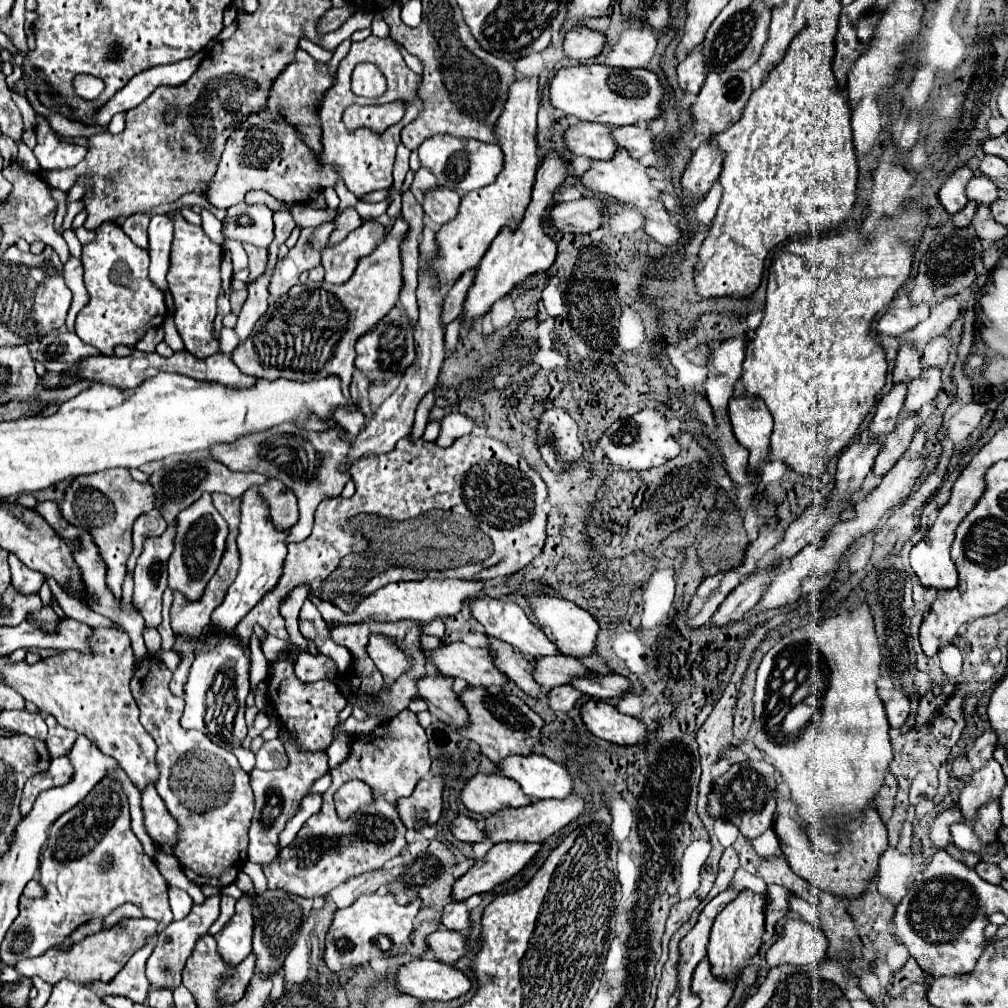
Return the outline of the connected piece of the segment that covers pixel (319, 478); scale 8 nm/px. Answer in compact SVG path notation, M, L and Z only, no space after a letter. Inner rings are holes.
M283 423L281 427L271 427L269 431L261 431L257 435L241 435L241 439L235 439L233 443L211 447L209 453L231 471L255 471L265 477L281 479L299 499L299 521L289 531L285 543L299 543L311 533L317 505L323 499L339 497L345 483L351 479L349 473L339 471L339 463L347 459L349 445L349 437L337 429L313 433L297 429L291 423Z

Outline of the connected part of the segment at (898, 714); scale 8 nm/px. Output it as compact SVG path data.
M879 689L879 699L885 705L891 727L901 727L909 715L909 699L901 689Z

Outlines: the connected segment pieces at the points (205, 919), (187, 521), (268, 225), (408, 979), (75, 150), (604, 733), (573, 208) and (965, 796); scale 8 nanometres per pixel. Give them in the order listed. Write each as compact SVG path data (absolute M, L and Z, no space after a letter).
M213 895L209 899L205 899L203 905L193 905L191 913L185 919L171 921L161 931L161 935L157 935L155 951L151 953L151 957L147 961L147 979L153 985L159 985L159 987L177 987L181 983L181 971L185 967L187 957L193 953L193 947L195 947L197 939L203 937L209 931L209 927L219 917L219 903L221 903L221 895Z
M203 495L191 507L179 513L175 551L169 559L169 589L181 591L185 599L197 601L203 595L203 563L221 563L227 539L227 523L211 503L211 495Z
M241 203L229 207L227 211L229 213L223 235L227 235L229 239L239 239L241 243L269 247L269 243L273 241L273 211L267 205Z
M415 959L395 973L395 987L419 1001L451 1001L471 989L471 981L453 965L435 959Z
M37 117L35 131L37 131L37 147L33 149L33 155L37 157L43 171L67 169L85 157L85 147L59 141L43 117Z
M589 699L581 705L585 727L599 739L617 745L647 745L647 729L639 719L619 713L611 703Z
M577 199L569 203L559 203L553 205L549 221L563 233L585 235L601 227L605 205L607 203L603 199Z
M991 759L979 773L973 773L959 795L959 809L963 817L973 819L981 805L989 803L991 799L999 799L1005 783L1007 781L1001 771L1001 765L995 759Z

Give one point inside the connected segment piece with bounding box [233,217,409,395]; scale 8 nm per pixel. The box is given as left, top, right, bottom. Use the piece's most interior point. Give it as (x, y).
(309, 333)

